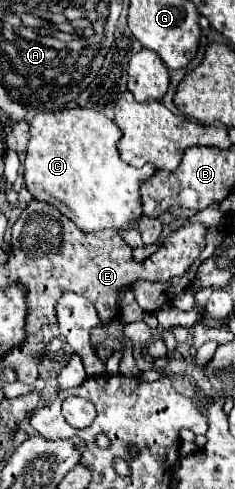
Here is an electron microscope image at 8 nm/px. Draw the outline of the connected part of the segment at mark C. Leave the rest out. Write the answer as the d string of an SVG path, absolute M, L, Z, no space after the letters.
M90 108L40 112L30 124L30 134L32 138L24 160L24 179L28 192L36 200L58 206L58 210L84 232L126 228L134 222L134 218L142 216L138 188L154 174L156 168L152 164L134 168L120 160L116 142L122 132L110 118Z

